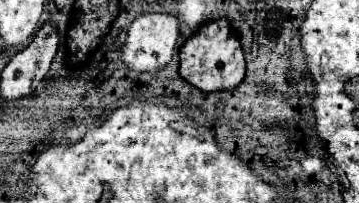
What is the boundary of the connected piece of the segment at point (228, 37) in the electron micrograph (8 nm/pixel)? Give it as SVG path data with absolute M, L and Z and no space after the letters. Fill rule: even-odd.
M227 18L205 22L181 48L179 74L203 92L237 88L245 76L245 54L237 30Z

